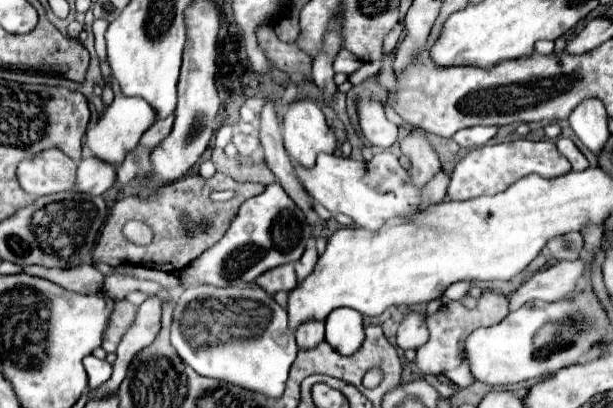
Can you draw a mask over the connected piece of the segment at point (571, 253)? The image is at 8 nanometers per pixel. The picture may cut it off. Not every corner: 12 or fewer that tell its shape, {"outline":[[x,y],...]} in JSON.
{"outline":[[565,233],[547,243],[557,261],[579,259],[583,239]]}

